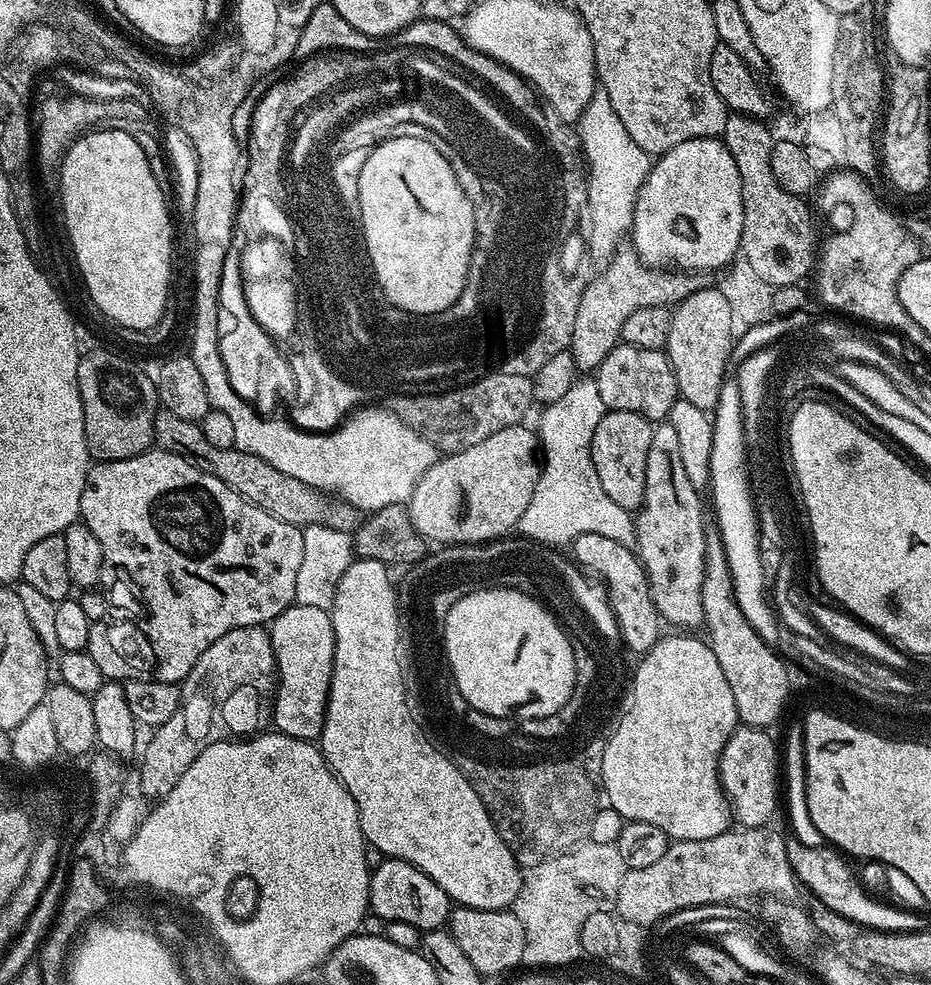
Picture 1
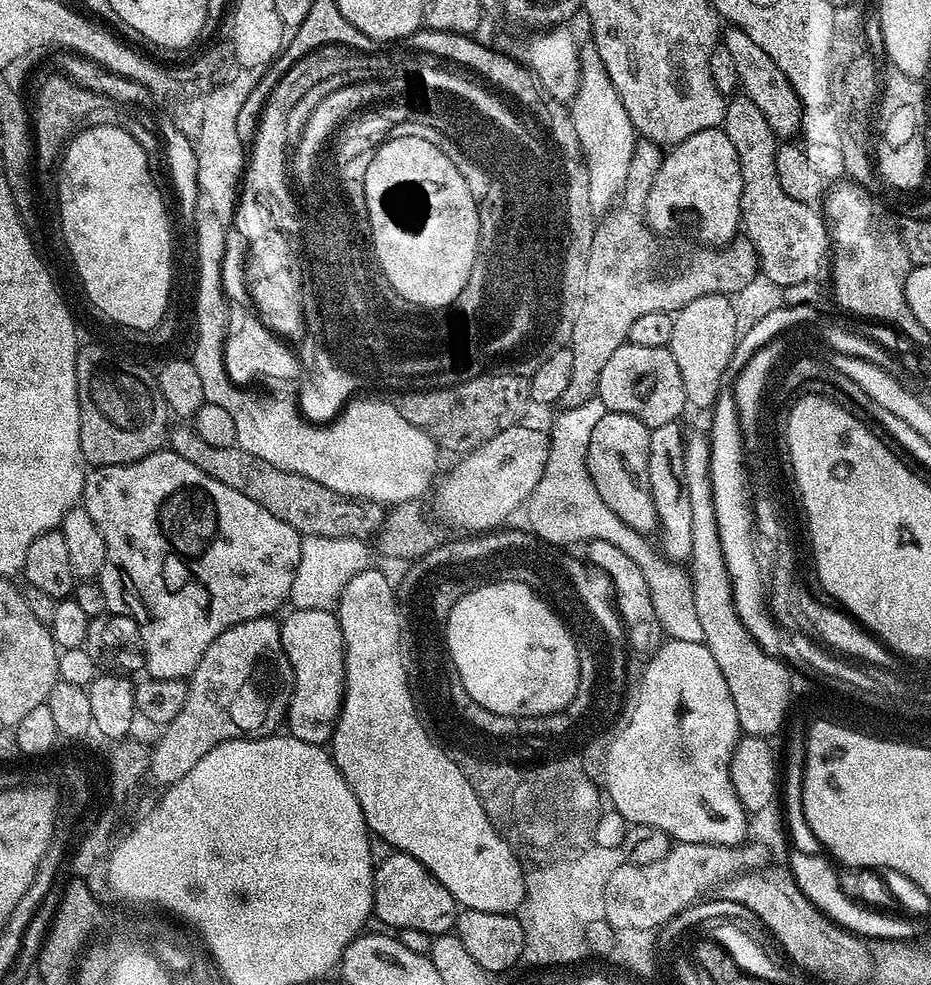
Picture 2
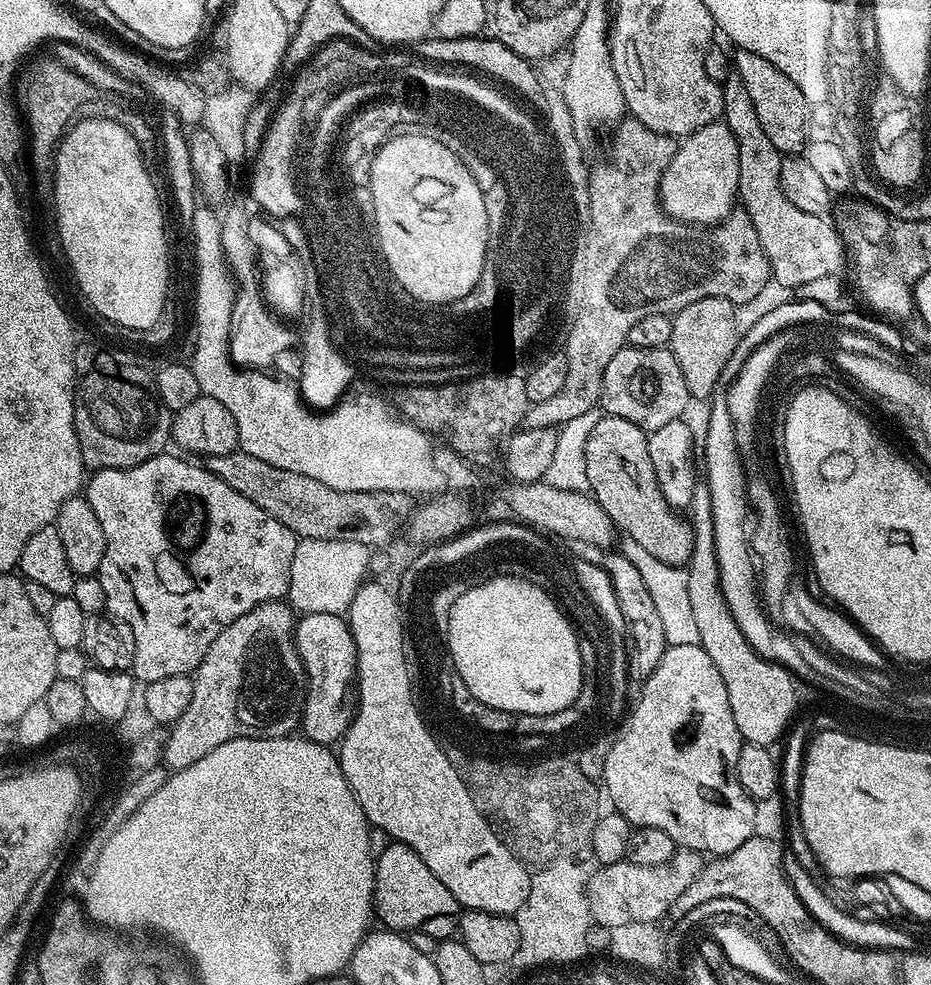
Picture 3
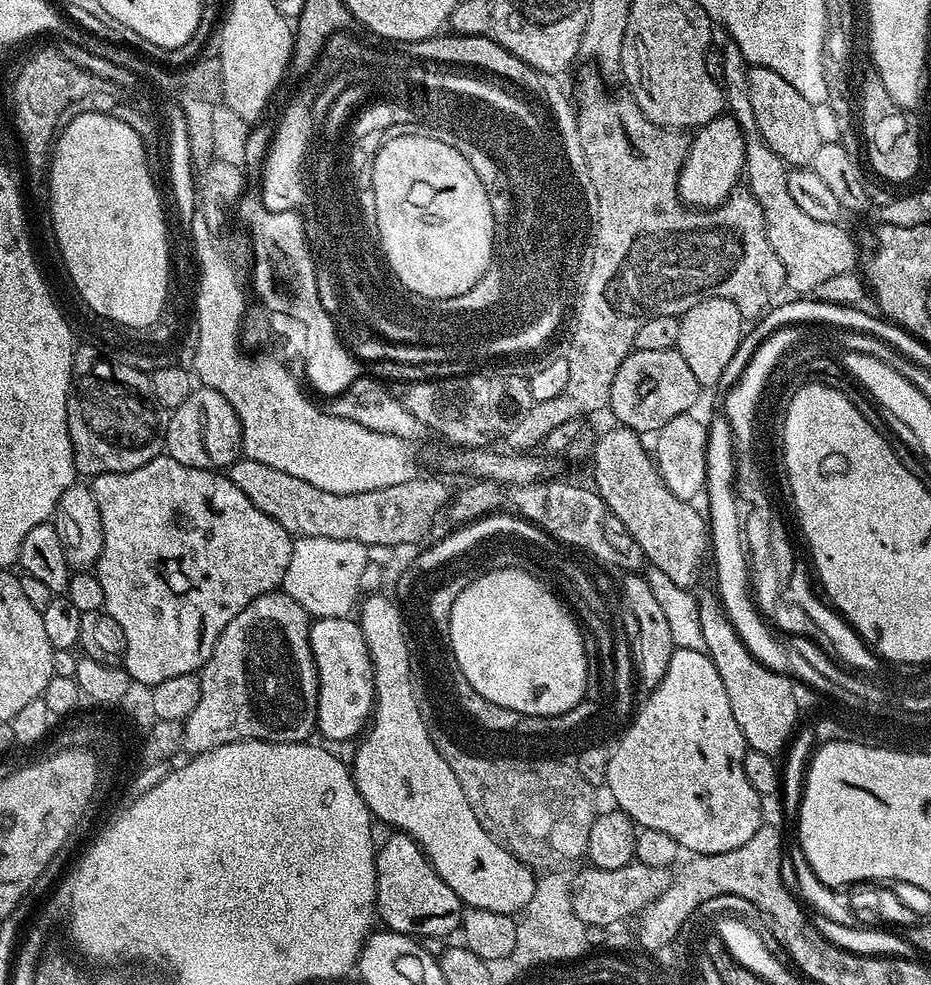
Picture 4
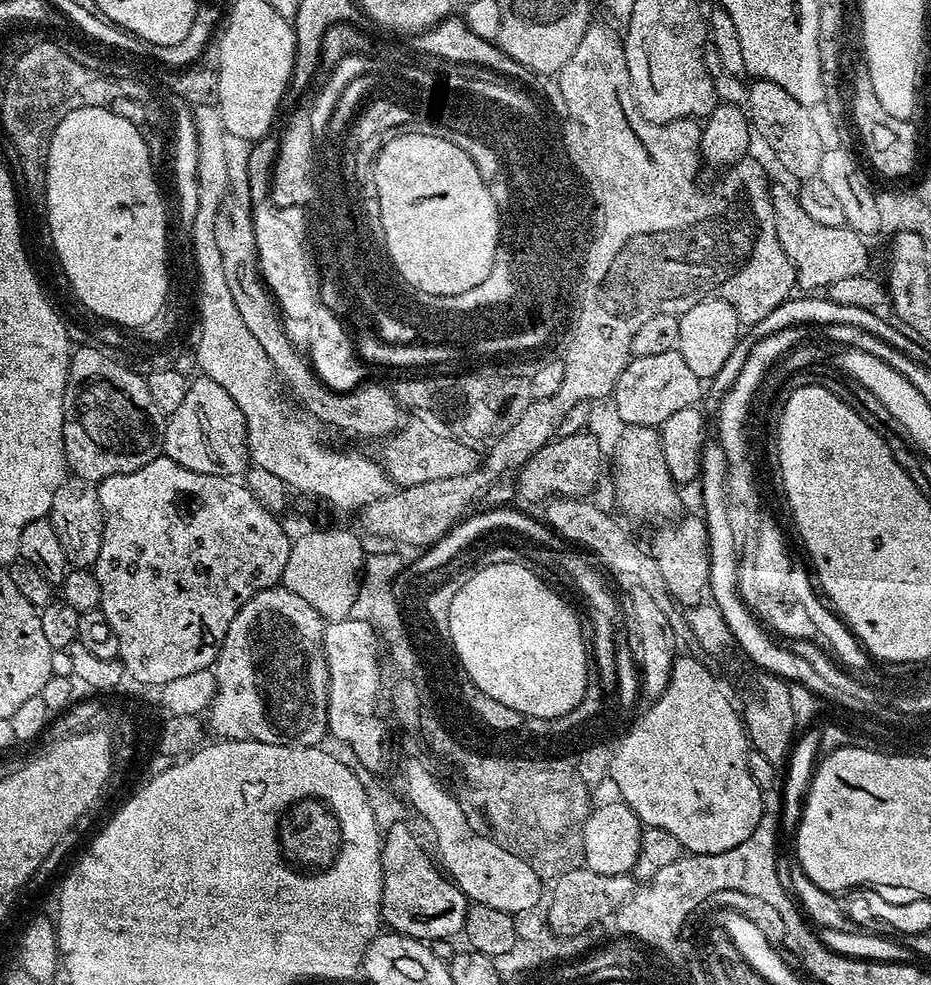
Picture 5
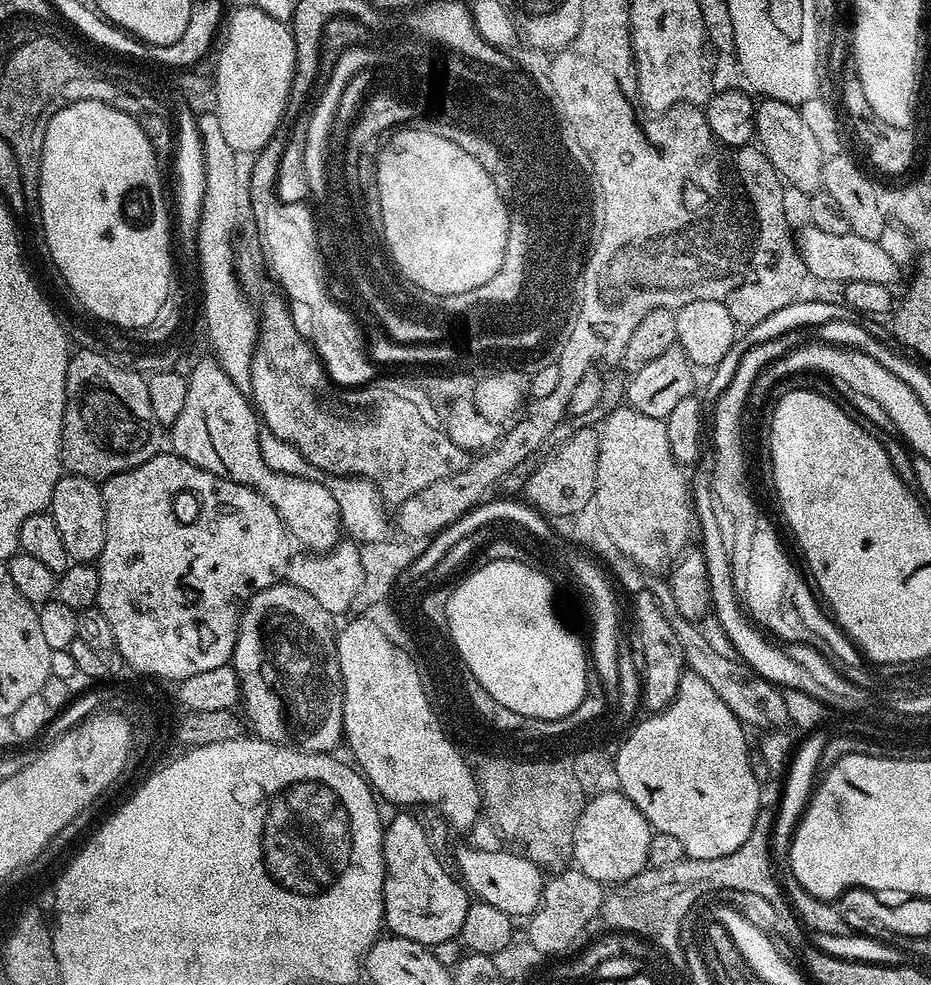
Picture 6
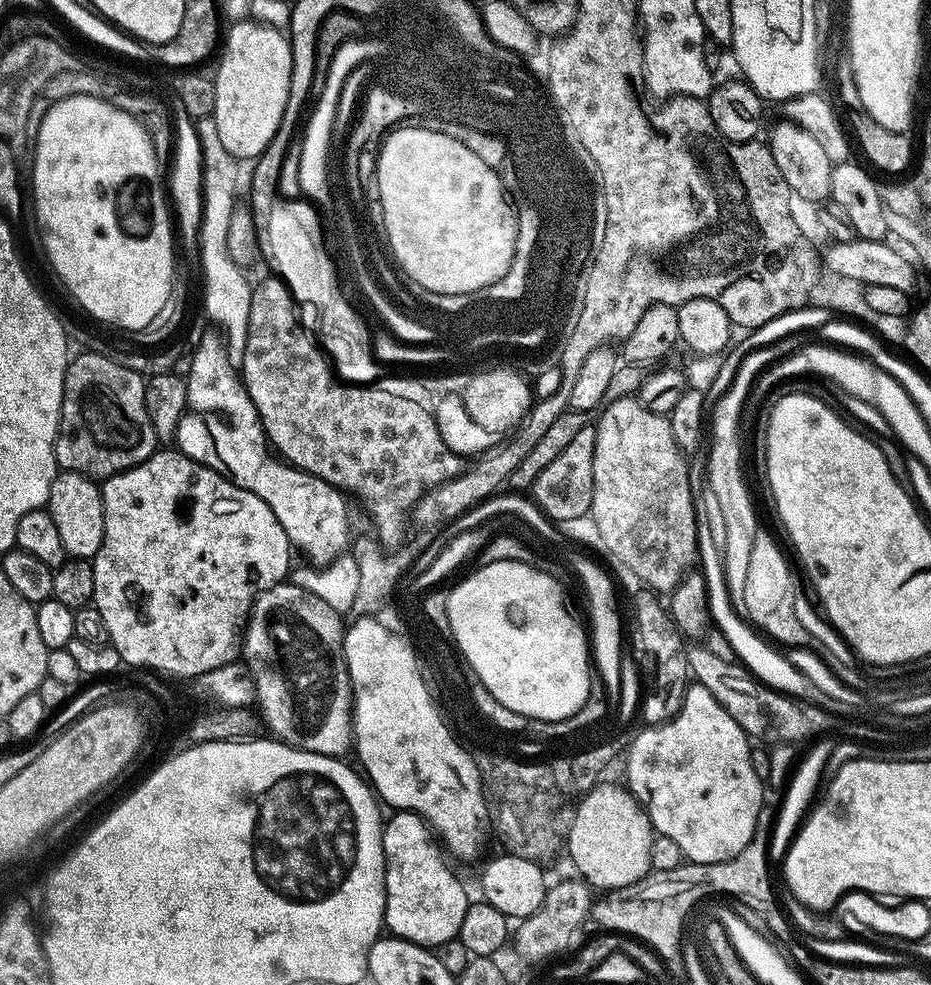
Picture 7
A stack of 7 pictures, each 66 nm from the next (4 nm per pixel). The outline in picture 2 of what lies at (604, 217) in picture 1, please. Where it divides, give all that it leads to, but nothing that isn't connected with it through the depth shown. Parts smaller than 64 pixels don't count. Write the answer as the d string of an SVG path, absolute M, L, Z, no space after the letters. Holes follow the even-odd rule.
M581 47L580 81L570 108L574 134L578 136L584 166L589 174L590 206L593 213L607 214L617 207L624 194L626 174L630 174L630 158L638 143L638 133L635 124L630 122L630 114L626 114L626 106L622 106L622 98L618 98L618 90L614 90L614 82L610 82L610 74L606 74L599 47Z

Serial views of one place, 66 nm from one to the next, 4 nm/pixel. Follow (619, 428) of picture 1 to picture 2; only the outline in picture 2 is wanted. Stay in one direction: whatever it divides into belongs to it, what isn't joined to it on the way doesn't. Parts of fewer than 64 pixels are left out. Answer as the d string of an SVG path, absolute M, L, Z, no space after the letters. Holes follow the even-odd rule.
M607 412L590 433L586 466L598 490L598 498L634 530L645 534L657 531L656 506L650 488L650 429L628 413Z

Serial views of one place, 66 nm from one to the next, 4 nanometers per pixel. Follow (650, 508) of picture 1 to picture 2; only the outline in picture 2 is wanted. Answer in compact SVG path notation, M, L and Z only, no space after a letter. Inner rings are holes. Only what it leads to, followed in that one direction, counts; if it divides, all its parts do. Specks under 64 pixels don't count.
M679 423L651 429L650 488L658 521L658 548L665 560L684 562L691 554L690 498L683 478L684 435Z

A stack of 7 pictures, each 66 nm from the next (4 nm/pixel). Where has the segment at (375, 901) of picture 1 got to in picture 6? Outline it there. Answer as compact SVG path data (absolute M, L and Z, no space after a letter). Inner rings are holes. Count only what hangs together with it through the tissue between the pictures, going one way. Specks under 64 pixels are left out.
M406 814L394 818L394 822L384 828L384 924L387 931L425 946L457 939L462 922L466 922L470 893L453 873L452 876L436 857L423 826Z

